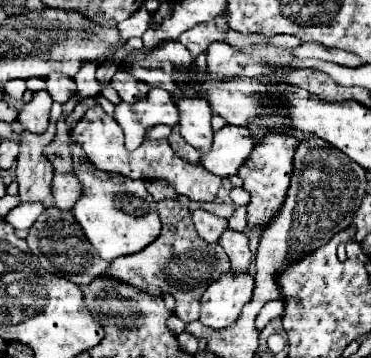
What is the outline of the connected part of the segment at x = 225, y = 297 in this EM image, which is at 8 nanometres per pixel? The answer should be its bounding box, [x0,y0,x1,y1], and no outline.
[199,273,255,329]

